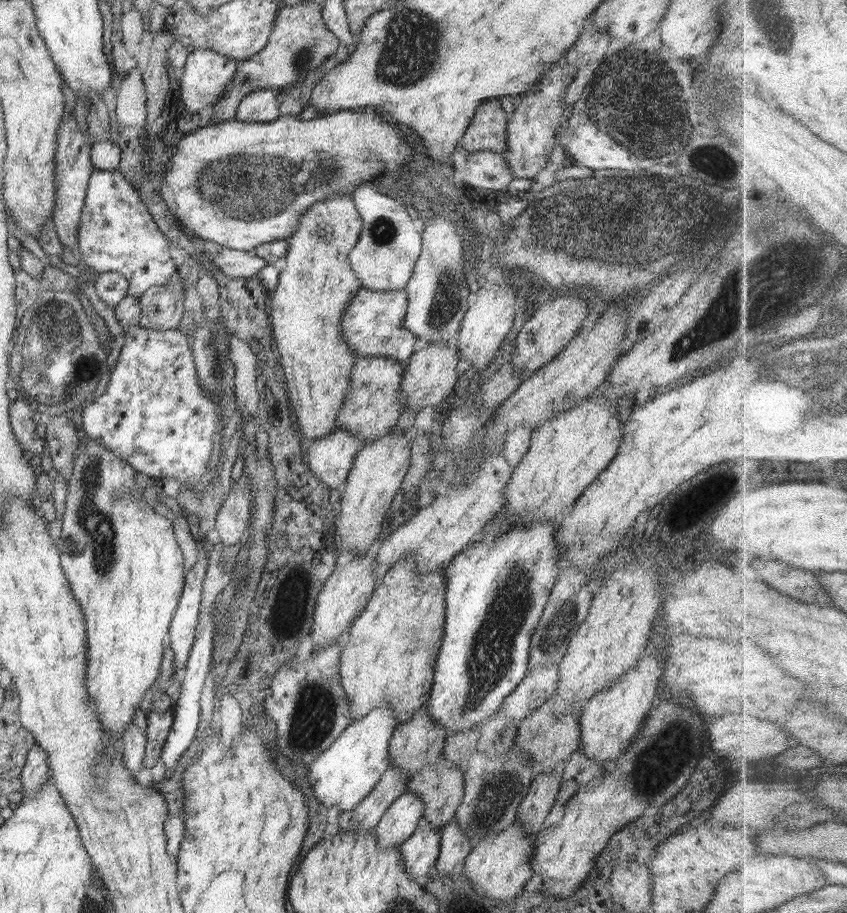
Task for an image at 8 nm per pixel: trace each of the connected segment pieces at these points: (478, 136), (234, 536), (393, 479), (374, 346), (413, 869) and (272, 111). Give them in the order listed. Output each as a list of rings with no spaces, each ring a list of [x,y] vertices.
[[[499,98],[484,101],[476,110],[460,144],[472,154],[478,151],[504,154],[504,150],[508,148],[506,143],[509,118],[502,109]]]
[[[242,473],[237,482],[230,486],[228,498],[216,513],[215,531],[224,546],[243,542],[251,522],[250,479]]]
[[[392,430],[367,445],[354,458],[347,476],[346,490],[340,496],[338,520],[336,520],[337,554],[342,550],[352,555],[362,555],[374,541],[378,540],[386,510],[398,494],[410,466],[411,442],[405,431]]]
[[[362,287],[350,300],[346,312],[342,314],[342,335],[350,349],[358,357],[390,357],[401,362],[415,351],[416,335],[404,328],[404,318],[408,308],[406,289],[396,291],[373,291]]]
[[[419,823],[418,828],[400,845],[403,866],[412,879],[424,880],[430,868],[434,868],[440,852],[440,827],[427,823]]]
[[[264,89],[248,94],[239,103],[235,121],[240,122],[273,122],[280,116],[277,96],[284,89]]]

